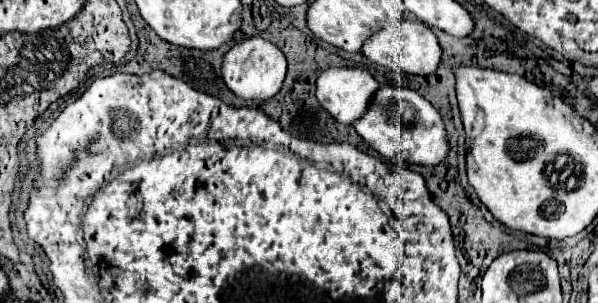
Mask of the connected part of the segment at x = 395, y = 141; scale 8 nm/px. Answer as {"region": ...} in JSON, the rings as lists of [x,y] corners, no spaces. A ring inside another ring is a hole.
{"region":[[[384,86],[374,94],[370,110],[354,122],[356,132],[386,160],[392,164],[418,164],[418,166],[440,166],[446,162],[450,142],[446,126],[438,110],[410,88]]]}

